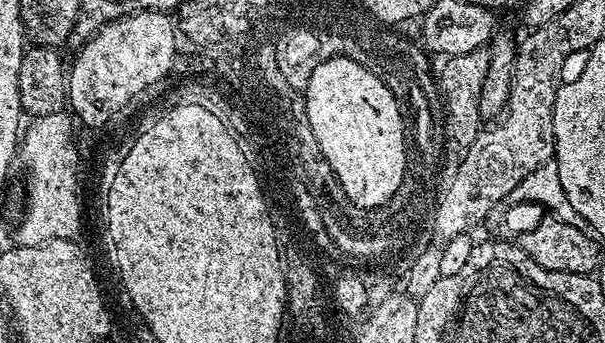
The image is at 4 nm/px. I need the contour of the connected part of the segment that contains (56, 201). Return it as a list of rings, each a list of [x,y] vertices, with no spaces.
[[[65,113],[38,116],[31,135],[21,139],[21,159],[27,162],[31,184],[27,187],[27,212],[19,227],[18,242],[22,246],[41,245],[50,235],[67,235],[76,221],[75,207],[75,149],[65,143]]]

